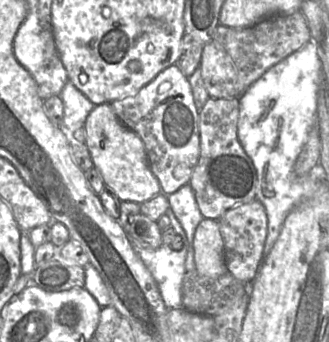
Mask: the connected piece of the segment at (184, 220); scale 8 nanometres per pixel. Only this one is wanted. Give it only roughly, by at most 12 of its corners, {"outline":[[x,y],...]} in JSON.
{"outline":[[190,184],[168,195],[187,237],[186,271],[196,270],[193,240],[204,217]]}

